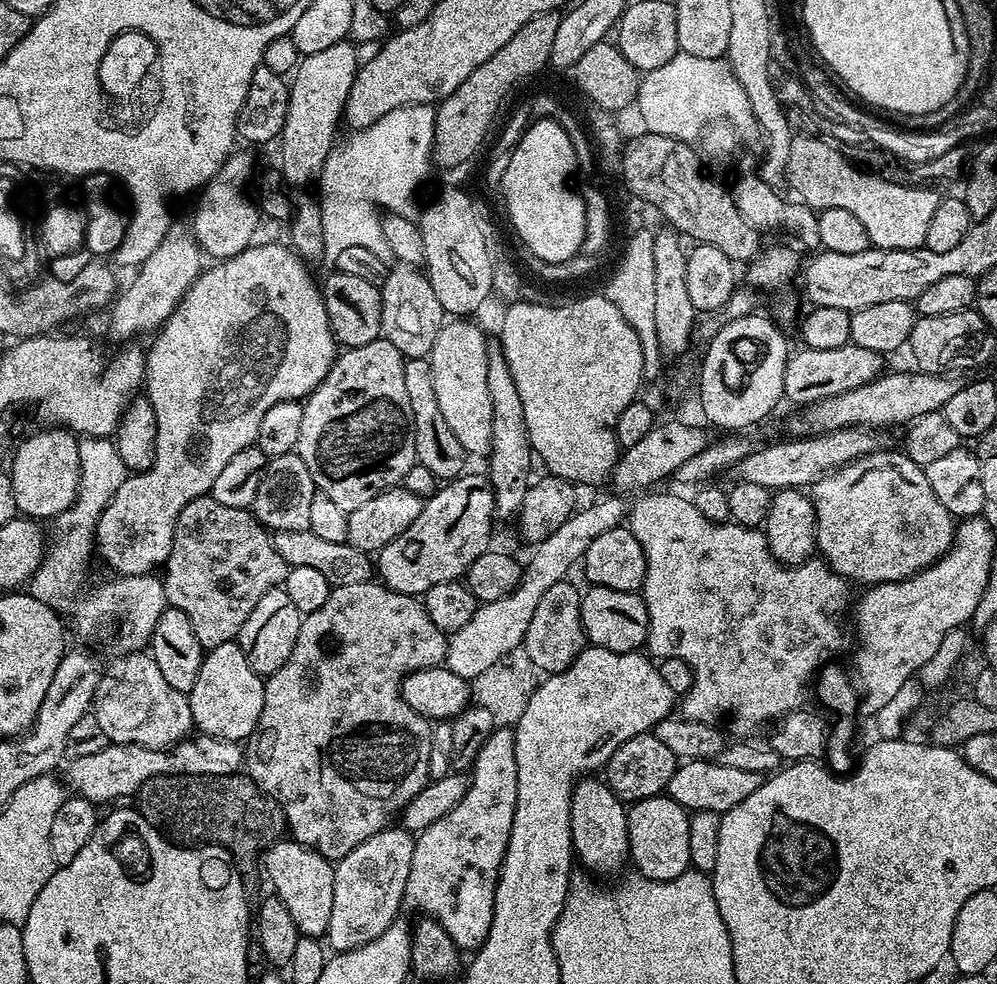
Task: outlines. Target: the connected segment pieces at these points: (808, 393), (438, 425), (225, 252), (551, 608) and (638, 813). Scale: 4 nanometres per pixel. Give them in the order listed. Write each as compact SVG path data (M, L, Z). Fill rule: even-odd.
M851 342L846 346L838 346L835 350L801 347L799 351L789 355L784 375L784 400L795 406L807 406L834 394L846 394L846 390L854 390L877 380L885 371L885 357L881 353L866 350Z
M405 359L404 373L406 374L406 394L410 394L416 462L426 466L426 470L430 470L430 474L434 474L437 481L455 480L465 471L466 453L462 442L458 442L458 438L454 438L450 426L446 426L446 418L442 418L442 409L438 407L438 397L434 394L431 359Z
M233 151L210 183L199 193L196 213L190 219L190 231L200 244L205 257L219 262L238 254L253 243L252 235L262 221L257 201L248 197L248 179L252 176L252 156L248 152Z
M563 580L546 594L542 594L542 599L538 601L538 606L534 609L534 618L530 618L530 626L526 629L522 652L528 655L528 660L533 669L544 674L553 672L565 672L578 658L578 654L586 647L586 637L582 626L582 614L580 613L581 593L576 592L572 582Z
M667 794L635 801L627 809L628 854L639 875L647 880L673 880L690 868L690 813Z

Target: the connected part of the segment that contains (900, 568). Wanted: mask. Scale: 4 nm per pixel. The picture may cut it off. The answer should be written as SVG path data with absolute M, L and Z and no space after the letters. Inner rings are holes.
M877 450L866 454L846 466L842 466L837 472L829 472L828 475L823 476L816 484L811 485L810 495L812 505L816 511L816 546L819 555L825 564L830 565L835 572L849 582L857 580L858 583L864 584L863 586L871 586L873 584L905 580L906 577L913 576L914 573L921 572L924 568L929 568L931 564L942 559L952 549L952 541L956 535L954 518L946 510L946 506L942 506L942 502L938 502L938 498L934 495L934 490L926 478L923 467L914 463L908 456L905 456L903 451L883 452L883 450Z

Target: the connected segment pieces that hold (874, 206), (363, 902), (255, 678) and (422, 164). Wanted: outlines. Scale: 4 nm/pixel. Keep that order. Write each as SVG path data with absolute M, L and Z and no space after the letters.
M793 135L787 183L809 207L819 210L838 206L856 215L866 226L868 243L873 248L910 250L924 247L930 217L942 198L932 186L894 185L873 175L844 157L839 147L831 148L824 140L812 136Z
M389 826L366 838L350 854L334 864L334 910L326 944L333 953L349 952L366 942L374 942L402 912L406 878L410 878L410 858L414 858L416 836L403 826Z
M236 640L222 642L204 653L198 682L187 693L192 722L197 733L219 740L247 741L258 726L264 701L264 680L246 662L246 654Z
M403 104L353 136L341 152L339 149L328 157L318 177L324 260L335 262L338 250L346 250L346 246L363 246L388 262L393 254L382 232L382 212L376 207L385 204L389 213L411 218L417 215L416 191L434 168L436 108L431 104Z

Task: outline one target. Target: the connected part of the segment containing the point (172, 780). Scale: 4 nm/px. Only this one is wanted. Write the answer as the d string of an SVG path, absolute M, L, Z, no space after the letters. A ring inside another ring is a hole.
M247 774L235 776L155 776L143 784L134 797L137 812L163 836L181 846L215 846L225 848L232 856L236 871L244 882L244 891L253 894L260 888L256 872L262 868L262 853L285 835L284 812Z

